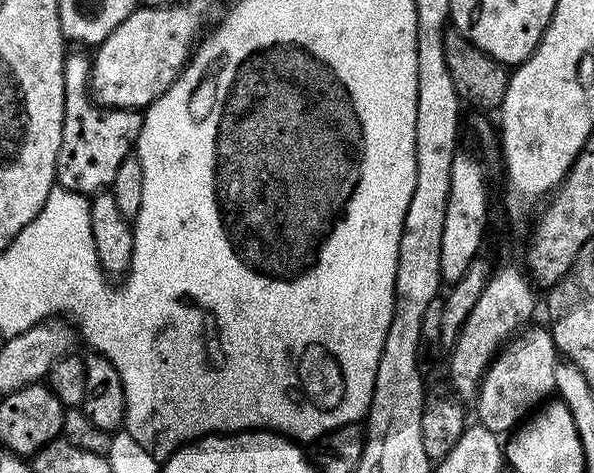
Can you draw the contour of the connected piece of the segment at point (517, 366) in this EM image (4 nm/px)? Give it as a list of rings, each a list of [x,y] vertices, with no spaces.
[[[535,325],[520,330],[504,345],[479,382],[479,393],[475,395],[473,405],[479,413],[478,425],[489,428],[489,432],[503,436],[514,431],[540,403],[555,394],[555,342],[546,325]]]

